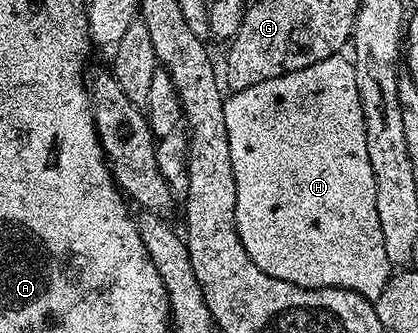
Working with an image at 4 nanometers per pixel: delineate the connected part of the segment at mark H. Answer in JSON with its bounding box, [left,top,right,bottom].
[224,56,392,300]

